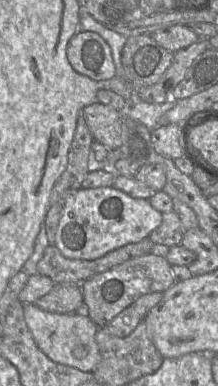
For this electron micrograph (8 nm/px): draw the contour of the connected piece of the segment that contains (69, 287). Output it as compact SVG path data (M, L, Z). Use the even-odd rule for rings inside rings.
M80 283L56 284L46 295L34 303L40 309L51 313L74 313L83 309L83 295Z

